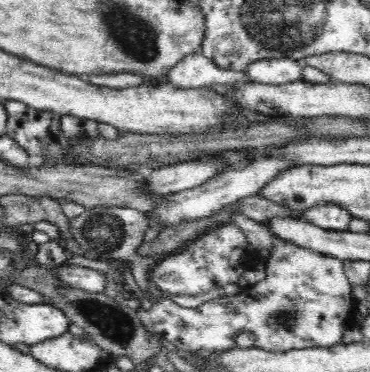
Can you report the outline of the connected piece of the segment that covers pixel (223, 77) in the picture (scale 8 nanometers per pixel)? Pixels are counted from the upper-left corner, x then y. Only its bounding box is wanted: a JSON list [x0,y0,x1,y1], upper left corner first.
[168,51,249,89]

